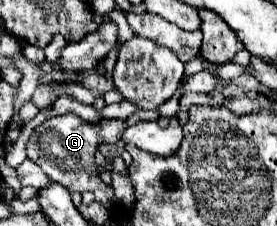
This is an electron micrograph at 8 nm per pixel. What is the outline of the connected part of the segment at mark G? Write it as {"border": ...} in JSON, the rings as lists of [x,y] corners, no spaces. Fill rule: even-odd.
{"border":[[[66,113],[66,115],[52,117],[52,119],[44,121],[42,125],[38,125],[34,129],[34,133],[30,135],[26,149],[28,149],[28,157],[34,163],[42,165],[42,171],[52,181],[64,185],[72,193],[74,191],[78,191],[78,193],[92,191],[96,195],[96,201],[102,203],[106,209],[110,209],[114,205],[114,189],[112,189],[112,185],[102,183],[94,153],[102,141],[116,143],[120,139],[122,131],[124,131],[124,123],[120,119],[100,119],[96,123],[86,123],[80,117],[76,117],[74,113]]]}

